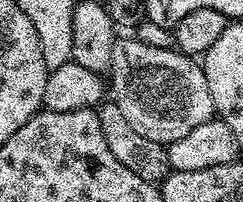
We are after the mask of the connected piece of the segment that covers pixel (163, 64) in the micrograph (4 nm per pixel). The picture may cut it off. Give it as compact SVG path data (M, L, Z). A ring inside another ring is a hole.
M138 39L116 40L109 70L109 93L115 96L112 97L113 103L121 115L129 119L129 127L133 127L133 131L164 147L216 116L202 64L174 47L149 47Z

